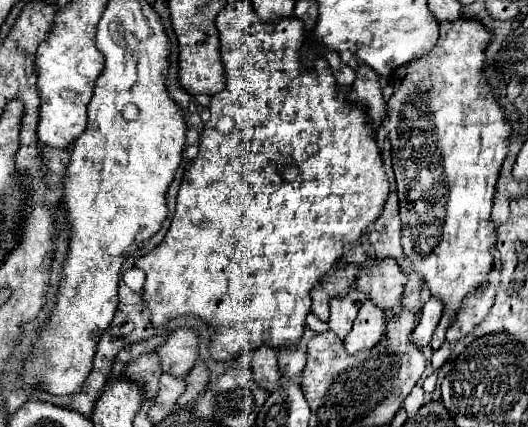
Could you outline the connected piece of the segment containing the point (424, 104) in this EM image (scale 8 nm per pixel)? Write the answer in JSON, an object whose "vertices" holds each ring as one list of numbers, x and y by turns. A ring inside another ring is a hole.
{"vertices":[[460,16,454,22,440,22,440,38,436,42,436,46,426,52,424,56,418,56,414,60,410,60,406,66,400,66,394,74,394,78,402,78,396,86,394,86,394,94,392,98,386,102,386,116,382,120,382,124,388,128,388,138,392,142,392,166,394,166,394,174,396,174,396,184,398,184,398,196,400,196,400,218,402,218,402,246,404,246,404,254,410,260,412,268,416,270,418,276,422,276,426,288,432,292,432,296,440,298,444,302,444,314,440,324,436,326,436,332,432,336,432,350,438,350,444,344,444,332,450,326,456,310,462,304,462,298,474,290,478,290,482,284,488,282,488,272,492,270,492,254,490,254,490,246,496,244,496,226,490,218,492,212,492,196,494,196,494,188,498,182,498,174,500,174,500,166,508,154,508,144,510,144,510,134,512,134,512,126,504,114,504,108,498,104,498,90,494,90,484,76,484,68,486,68,486,56,484,50,488,48,488,44,492,42,492,34,490,30,478,22,474,18,464,18]]}

